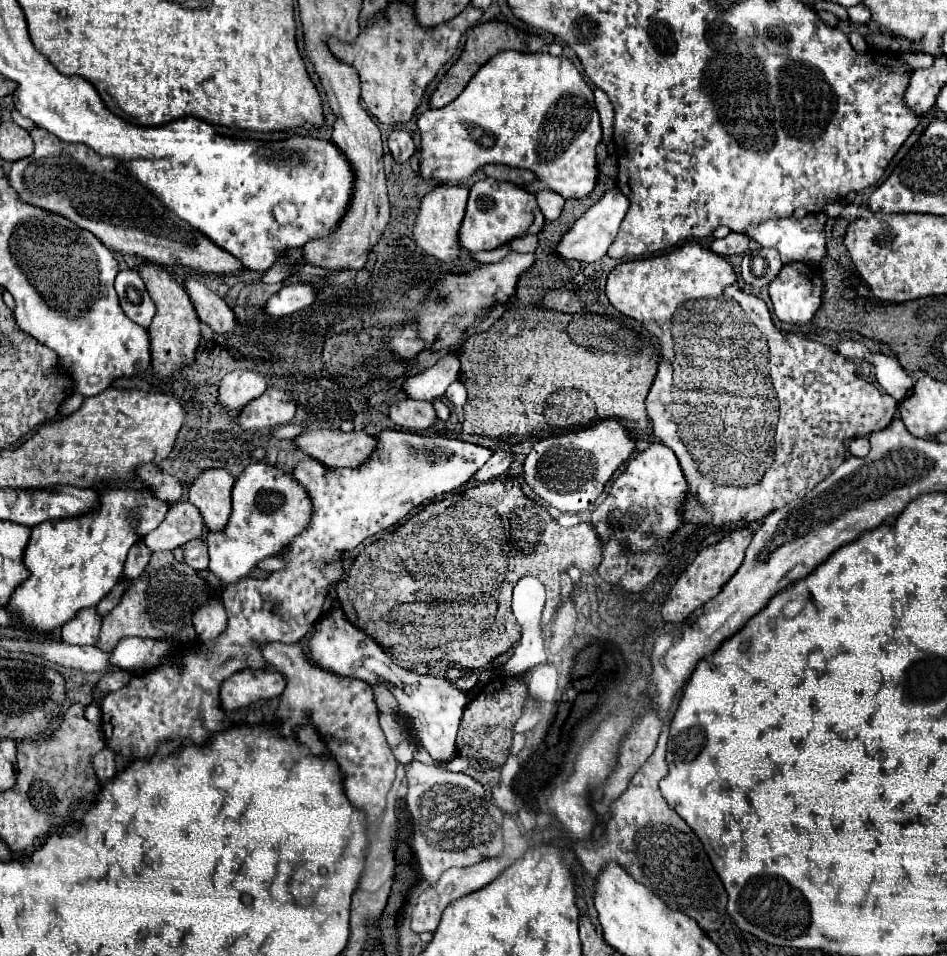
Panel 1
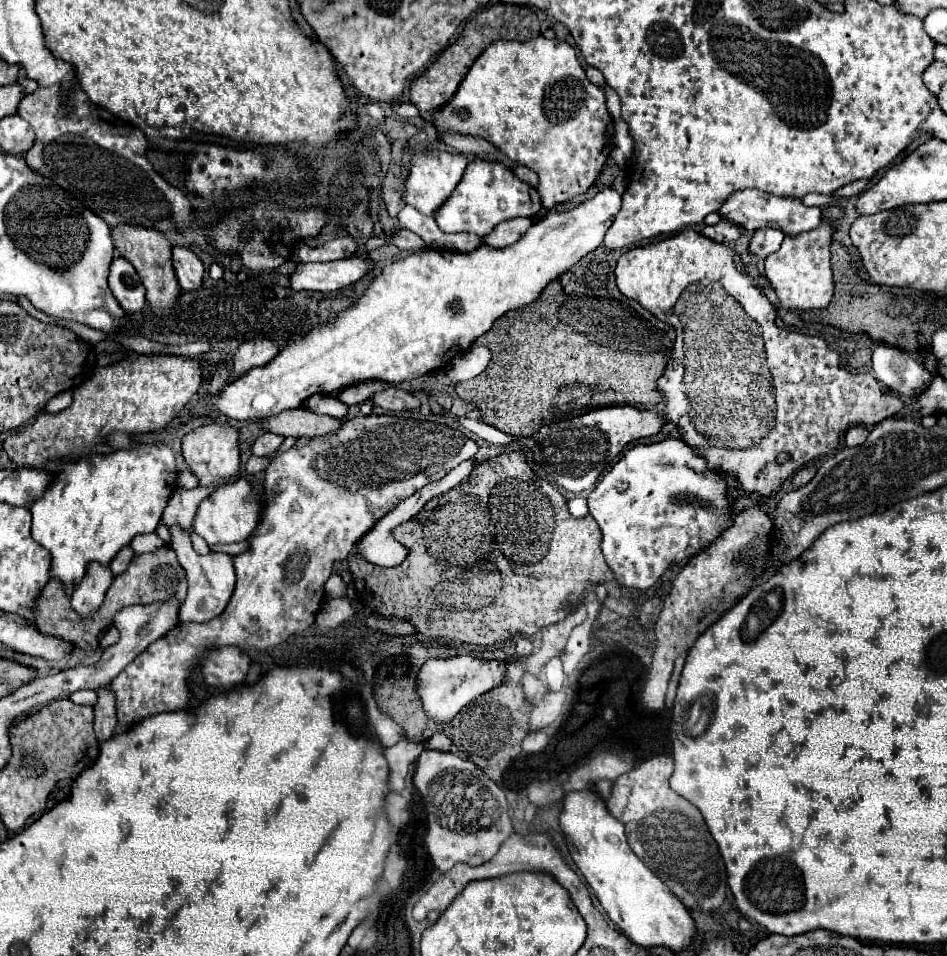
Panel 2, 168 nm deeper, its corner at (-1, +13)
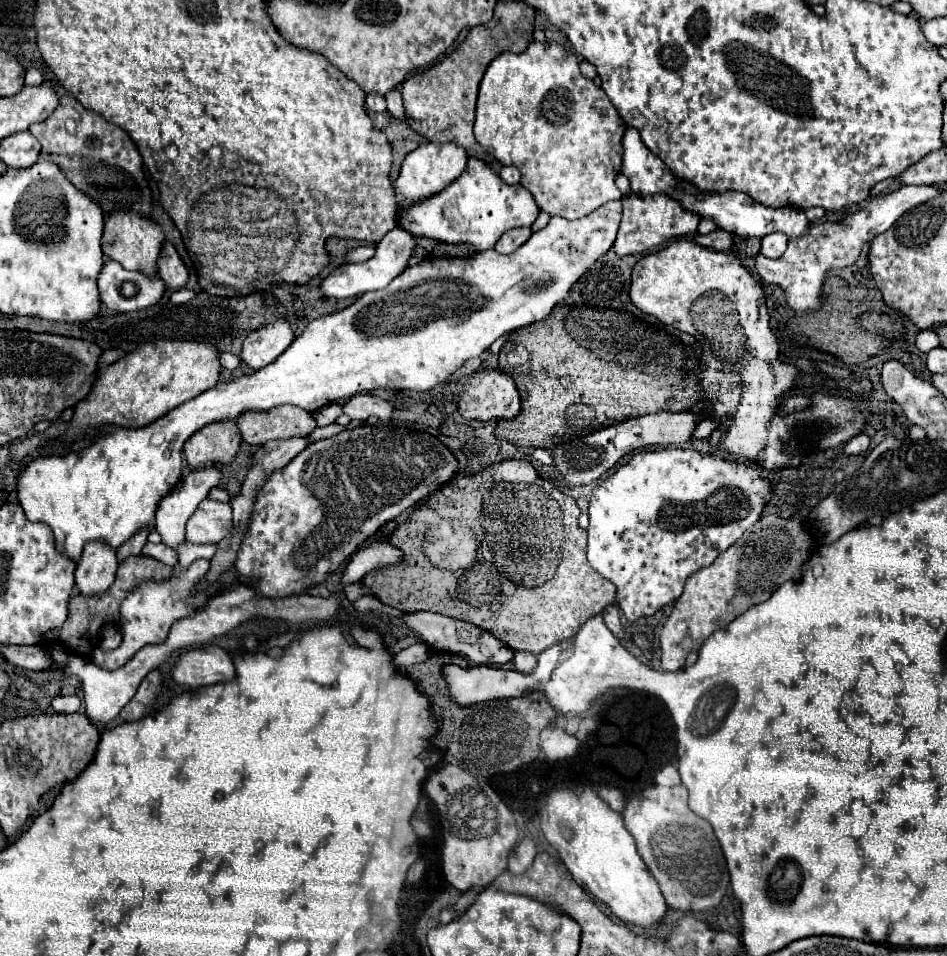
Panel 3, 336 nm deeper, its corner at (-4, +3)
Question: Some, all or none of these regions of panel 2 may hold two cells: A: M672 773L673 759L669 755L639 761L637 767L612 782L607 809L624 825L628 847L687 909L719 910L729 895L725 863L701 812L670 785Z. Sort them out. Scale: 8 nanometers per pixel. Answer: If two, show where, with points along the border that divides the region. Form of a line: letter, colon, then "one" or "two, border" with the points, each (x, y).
A: one

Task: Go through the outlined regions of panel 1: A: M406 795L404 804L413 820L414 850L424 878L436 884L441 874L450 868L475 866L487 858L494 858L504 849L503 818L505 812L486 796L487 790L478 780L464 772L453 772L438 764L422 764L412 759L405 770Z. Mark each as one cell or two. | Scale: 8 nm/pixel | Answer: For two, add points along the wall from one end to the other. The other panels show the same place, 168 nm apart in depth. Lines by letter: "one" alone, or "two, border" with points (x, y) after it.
A: one

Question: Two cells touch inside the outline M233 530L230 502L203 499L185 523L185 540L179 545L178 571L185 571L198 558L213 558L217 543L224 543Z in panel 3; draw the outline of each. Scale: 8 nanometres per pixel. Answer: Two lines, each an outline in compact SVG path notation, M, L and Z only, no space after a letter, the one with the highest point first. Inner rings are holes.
M203 499L185 523L185 540L195 544L224 543L233 530L230 502Z
M187 540L179 545L177 554L179 557L178 571L185 571L190 564L198 558L213 558L216 554L217 544L195 544Z

